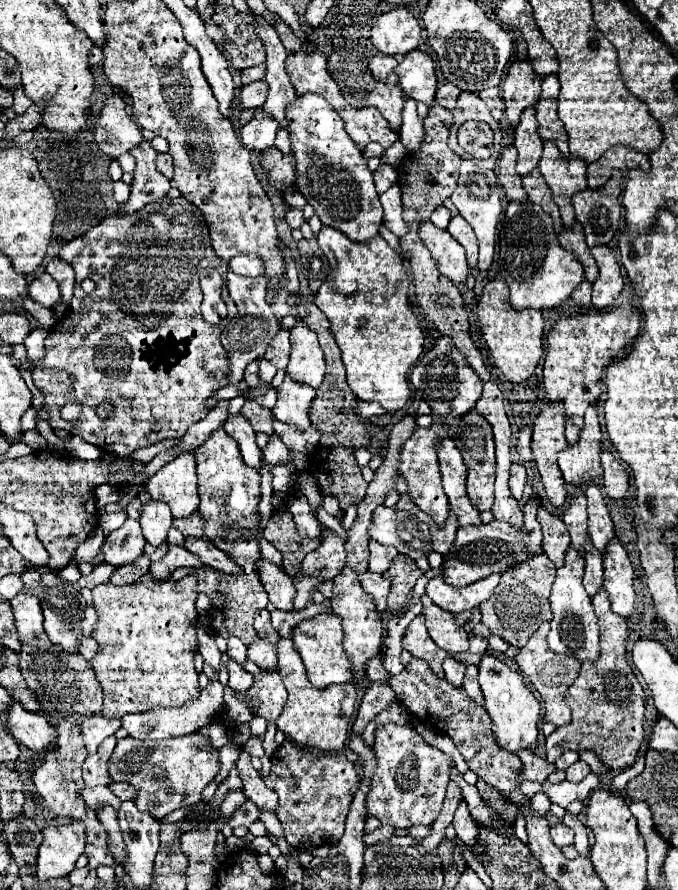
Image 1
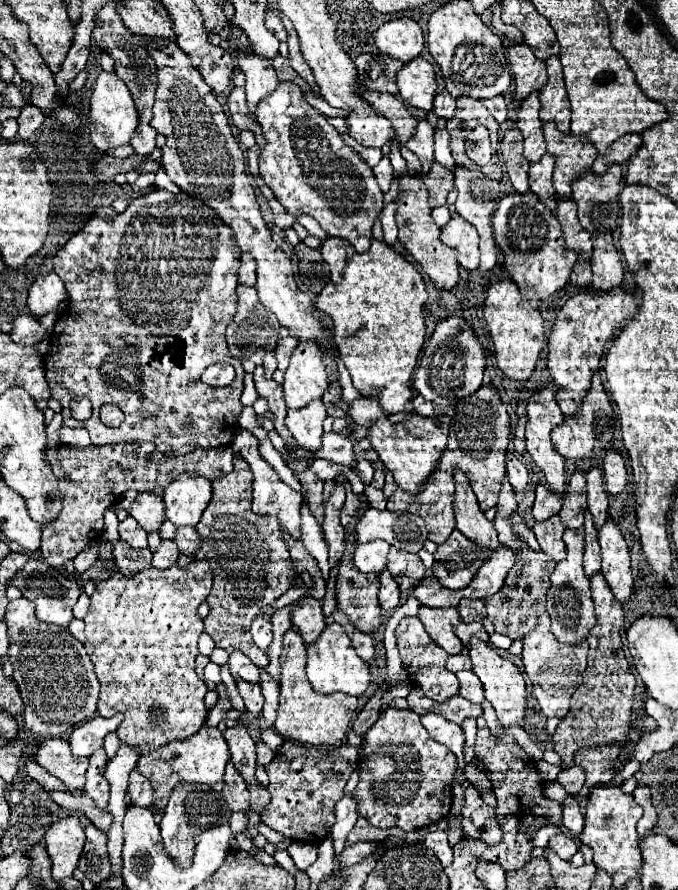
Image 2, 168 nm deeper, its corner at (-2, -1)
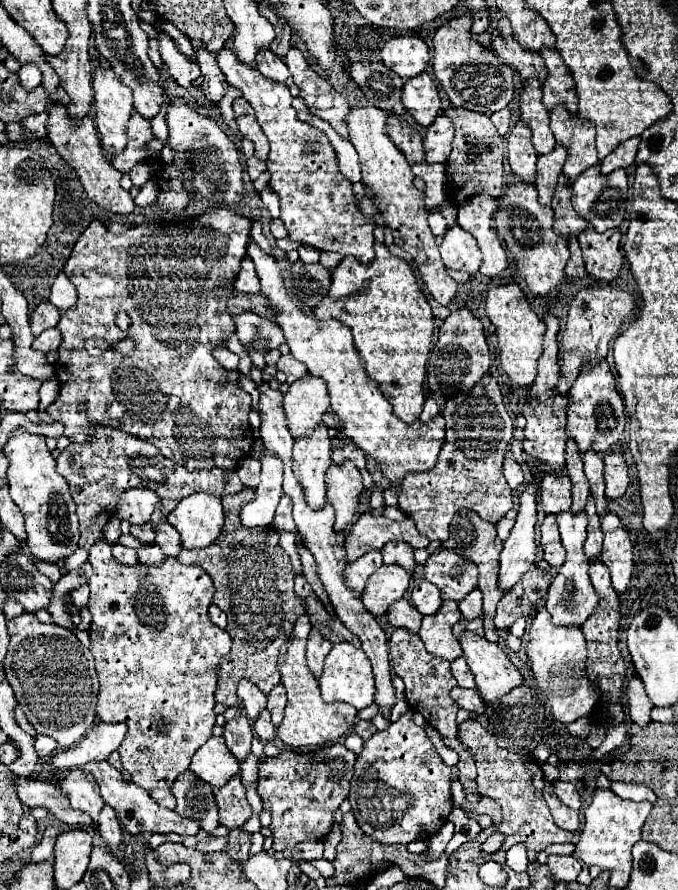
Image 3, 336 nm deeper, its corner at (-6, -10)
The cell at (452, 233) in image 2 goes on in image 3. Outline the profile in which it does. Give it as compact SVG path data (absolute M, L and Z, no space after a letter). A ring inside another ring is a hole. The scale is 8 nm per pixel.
M454 226L444 234L440 254L448 268L464 270L468 274L476 274L482 264L482 254L478 244L474 242L474 236L460 226Z

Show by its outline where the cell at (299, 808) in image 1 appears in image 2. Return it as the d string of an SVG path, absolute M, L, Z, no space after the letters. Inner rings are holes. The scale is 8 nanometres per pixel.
M284 741L284 745L276 751L272 763L266 767L270 777L268 793L272 797L270 805L262 813L262 821L290 837L292 841L322 843L336 821L334 805L344 797L344 787L350 773L356 769L358 763L358 747L340 745L330 749L318 749L308 745L298 745L292 741Z

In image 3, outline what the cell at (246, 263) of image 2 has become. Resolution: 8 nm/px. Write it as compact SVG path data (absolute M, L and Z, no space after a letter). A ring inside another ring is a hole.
M244 256L244 260L240 262L240 270L238 270L236 280L234 280L234 290L244 292L244 294L258 294L260 292L256 268L254 268L254 262L248 256Z

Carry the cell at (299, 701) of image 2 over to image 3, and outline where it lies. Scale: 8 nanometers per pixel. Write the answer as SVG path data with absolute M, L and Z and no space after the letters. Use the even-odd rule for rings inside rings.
M306 614L298 616L296 622L294 622L292 636L282 646L280 656L278 656L278 672L280 672L282 684L286 688L288 704L286 704L286 710L284 710L282 724L276 728L276 736L290 748L334 744L342 736L352 732L352 728L356 724L356 716L358 716L358 710L354 706L350 706L350 704L342 704L342 702L326 704L322 700L318 682L316 682L316 678L312 678L312 674L310 674L310 670L306 666L306 658L304 658L306 640L308 640L310 630L312 630L312 624L310 624L308 616Z

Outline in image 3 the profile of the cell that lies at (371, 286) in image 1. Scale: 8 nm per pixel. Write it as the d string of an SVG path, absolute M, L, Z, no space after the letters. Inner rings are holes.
M376 242L375 249L376 257L370 266L354 258L340 262L332 274L330 292L316 304L314 316L318 320L340 320L352 330L354 344L366 362L366 374L378 382L394 414L402 422L412 424L418 420L426 400L424 380L426 360L432 350L434 316L408 262L392 256L382 243Z

